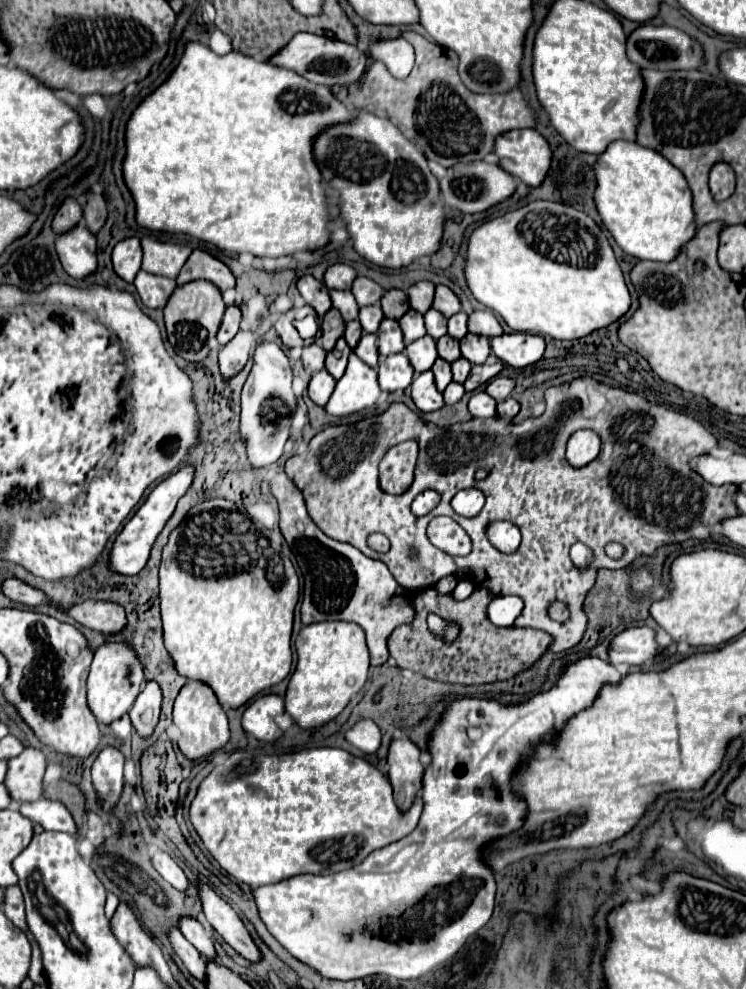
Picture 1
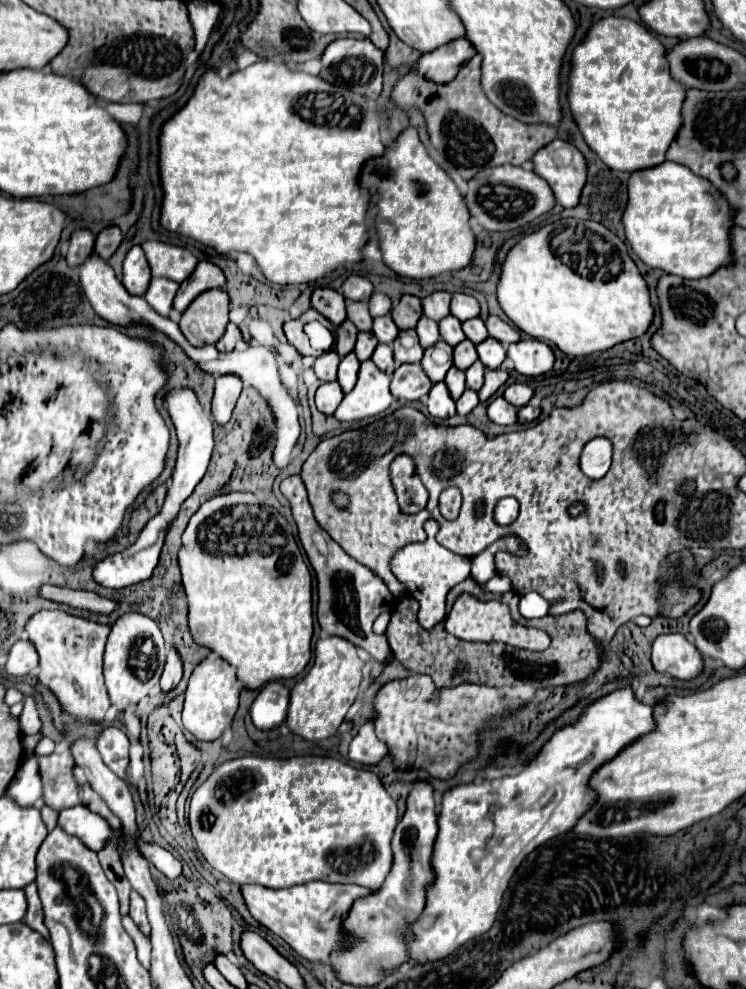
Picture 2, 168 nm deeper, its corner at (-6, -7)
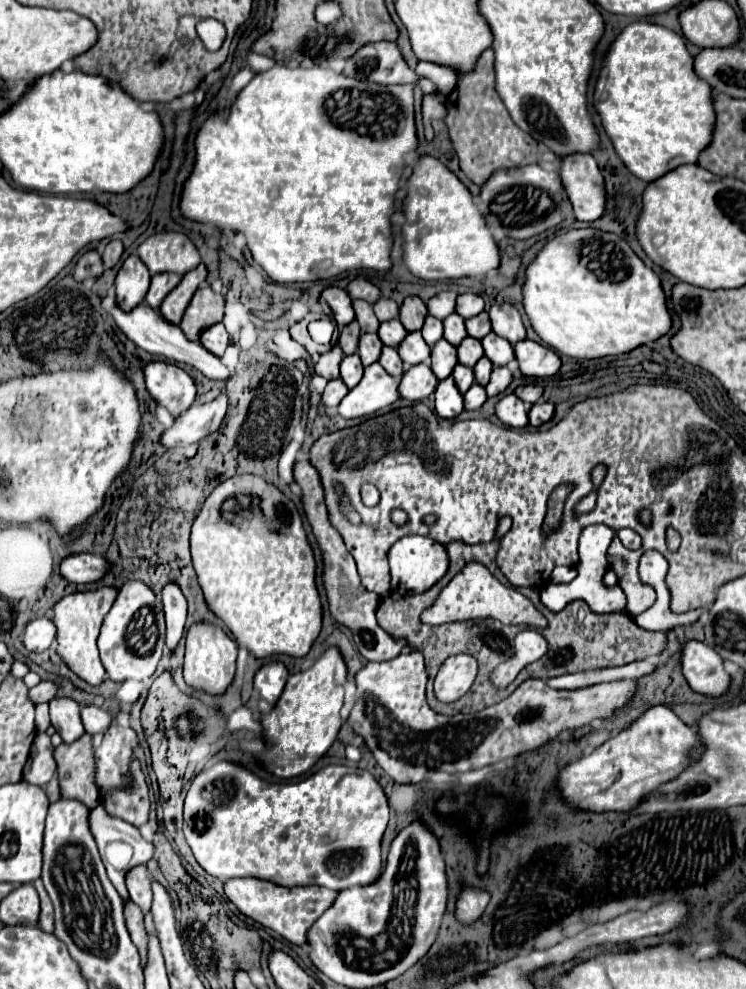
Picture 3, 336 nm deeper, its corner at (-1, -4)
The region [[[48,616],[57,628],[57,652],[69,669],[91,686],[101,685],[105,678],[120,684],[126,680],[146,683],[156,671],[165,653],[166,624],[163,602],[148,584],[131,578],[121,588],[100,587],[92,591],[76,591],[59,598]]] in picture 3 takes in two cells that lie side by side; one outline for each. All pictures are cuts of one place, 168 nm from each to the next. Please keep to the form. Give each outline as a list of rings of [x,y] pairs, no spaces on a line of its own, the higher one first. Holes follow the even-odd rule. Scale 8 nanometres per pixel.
[[[131,578],[119,588],[112,608],[104,616],[97,646],[106,677],[120,684],[126,680],[146,683],[165,653],[166,624],[163,602],[148,584]]]
[[[103,586],[92,589],[92,591],[75,590],[63,598],[60,597],[48,614],[57,628],[58,655],[78,678],[94,687],[101,685],[106,678],[106,672],[99,656],[97,639],[104,616],[112,608],[118,593],[119,588],[114,586]]]

